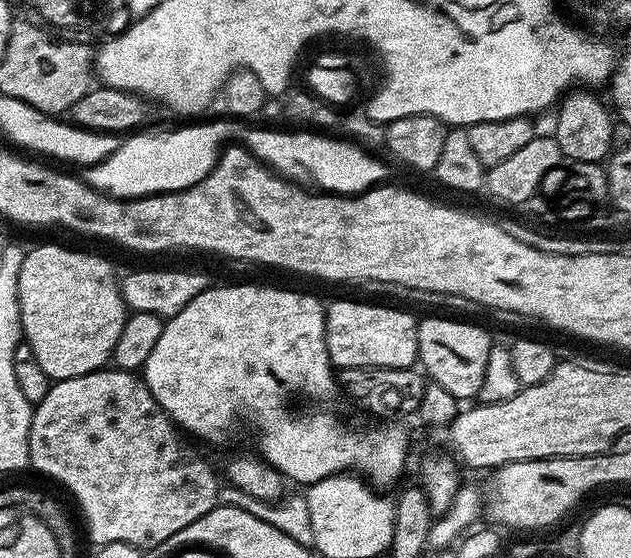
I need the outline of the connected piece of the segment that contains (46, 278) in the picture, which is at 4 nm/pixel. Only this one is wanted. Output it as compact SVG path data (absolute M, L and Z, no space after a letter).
M46 243L43 247L26 251L20 265L18 304L24 342L32 349L32 353L36 353L36 361L40 361L40 366L51 381L103 370L114 358L116 341L120 341L128 314L126 302L122 299L120 279L117 274L114 276L113 265L98 255L73 251L58 243Z

